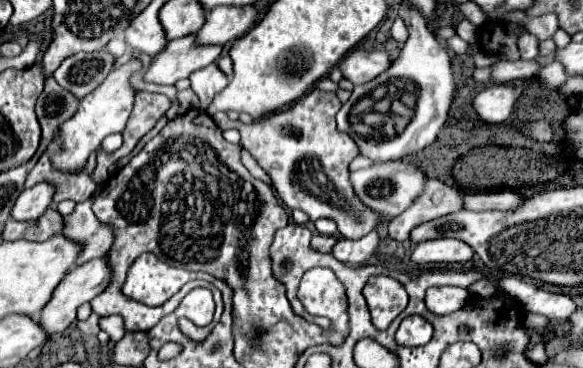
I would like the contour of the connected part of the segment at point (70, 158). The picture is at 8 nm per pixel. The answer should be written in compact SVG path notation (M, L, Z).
M137 59L121 65L119 69L111 71L107 75L107 79L95 89L91 91L89 95L85 95L79 103L79 109L77 113L67 119L63 125L61 125L61 131L59 131L59 137L49 145L47 153L51 157L51 163L55 169L63 171L63 173L77 173L83 169L87 157L99 149L101 141L111 135L111 133L121 133L125 129L125 123L131 115L131 109L133 109L133 87L129 83L129 77L131 73L135 73L137 69L141 67L141 63Z

